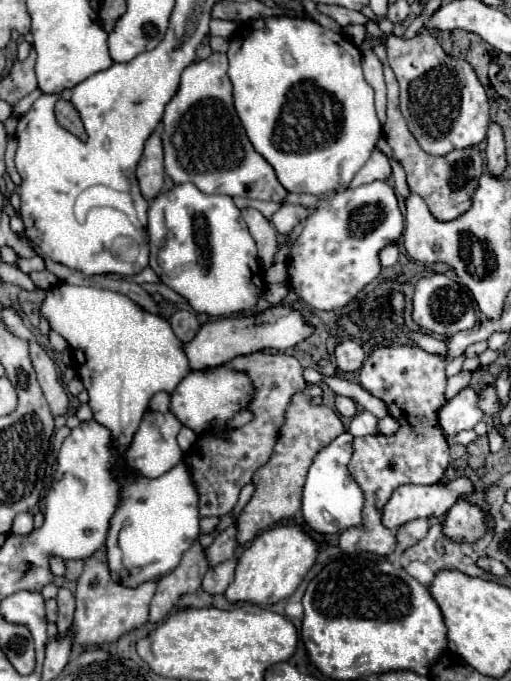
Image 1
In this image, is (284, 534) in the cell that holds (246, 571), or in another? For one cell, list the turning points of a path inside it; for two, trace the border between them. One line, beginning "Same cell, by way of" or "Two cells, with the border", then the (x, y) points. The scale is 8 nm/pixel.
Same cell, by way of (255, 572)

